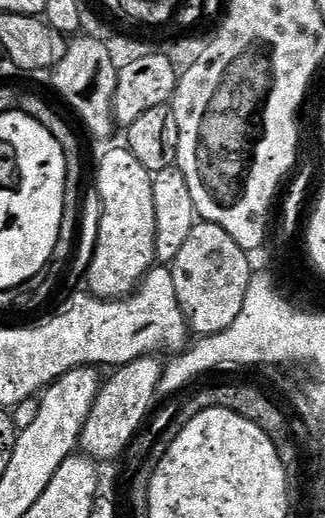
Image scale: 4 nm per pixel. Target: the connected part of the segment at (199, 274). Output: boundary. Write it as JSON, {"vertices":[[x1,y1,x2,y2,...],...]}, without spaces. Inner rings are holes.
{"vertices":[[198,221,172,265,178,304,190,329,200,337,212,336,239,320,245,293,253,275,250,255,216,223]]}

